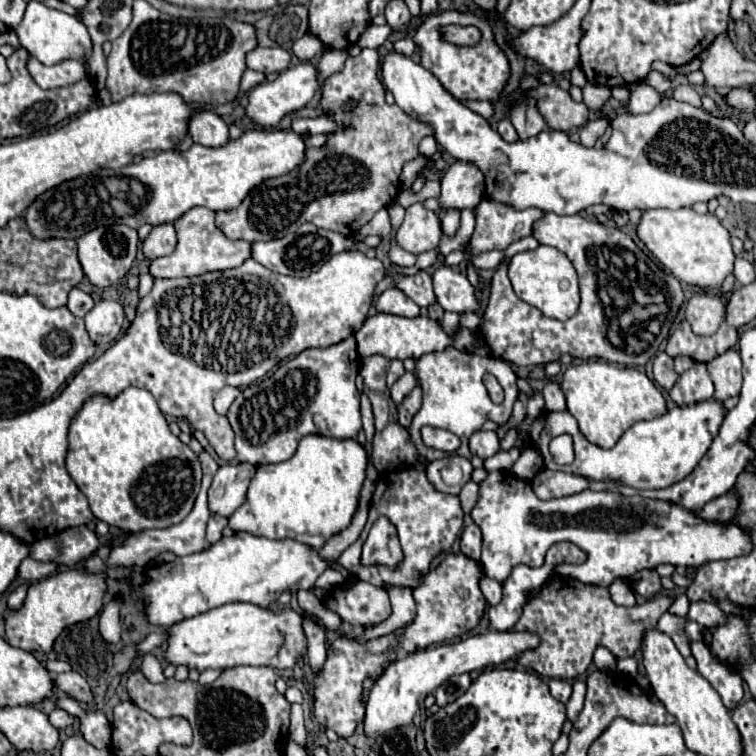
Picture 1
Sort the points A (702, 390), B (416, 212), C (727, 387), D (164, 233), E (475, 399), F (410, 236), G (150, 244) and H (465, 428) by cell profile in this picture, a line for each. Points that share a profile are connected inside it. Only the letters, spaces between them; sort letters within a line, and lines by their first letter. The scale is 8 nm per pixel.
A
B F
C
D G
E H

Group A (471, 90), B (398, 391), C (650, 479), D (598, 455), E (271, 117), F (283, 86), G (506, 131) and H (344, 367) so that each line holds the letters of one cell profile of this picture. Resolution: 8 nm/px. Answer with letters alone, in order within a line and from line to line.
A
B
C D
E F
G
H

